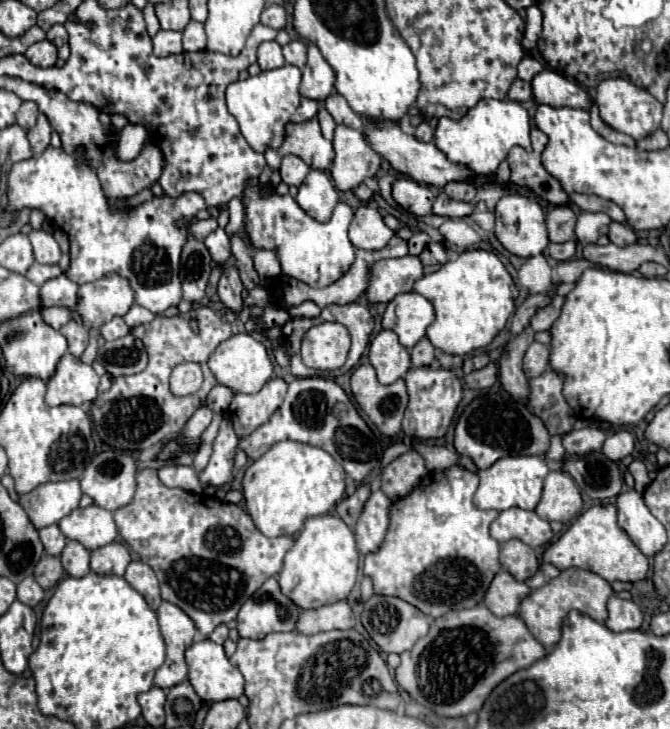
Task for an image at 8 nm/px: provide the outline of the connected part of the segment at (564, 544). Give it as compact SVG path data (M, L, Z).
M613 504L591 506L589 510L585 510L557 542L549 544L549 548L543 554L543 562L549 562L559 570L567 570L571 566L591 570L601 578L605 578L609 584L615 580L621 582L643 580L649 570L647 556L617 526L617 508Z

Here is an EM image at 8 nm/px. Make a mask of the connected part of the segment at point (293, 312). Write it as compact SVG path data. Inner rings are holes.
M305 302L305 304L299 304L299 306L293 306L293 308L287 308L287 314L289 316L305 316L305 318L315 318L321 314L319 306L313 304L313 302Z

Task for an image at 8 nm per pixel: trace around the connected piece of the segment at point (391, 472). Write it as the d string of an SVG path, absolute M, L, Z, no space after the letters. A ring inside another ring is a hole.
M409 450L409 452L401 454L399 458L395 458L383 470L381 490L389 498L407 496L421 482L421 478L425 474L427 474L427 470L425 470L425 462L423 462L421 454L415 450Z

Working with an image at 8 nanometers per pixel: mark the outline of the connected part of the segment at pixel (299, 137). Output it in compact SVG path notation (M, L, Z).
M317 118L305 120L305 124L289 124L289 128L285 128L285 140L277 152L279 156L295 154L313 170L331 168L335 156L331 142L321 134Z

